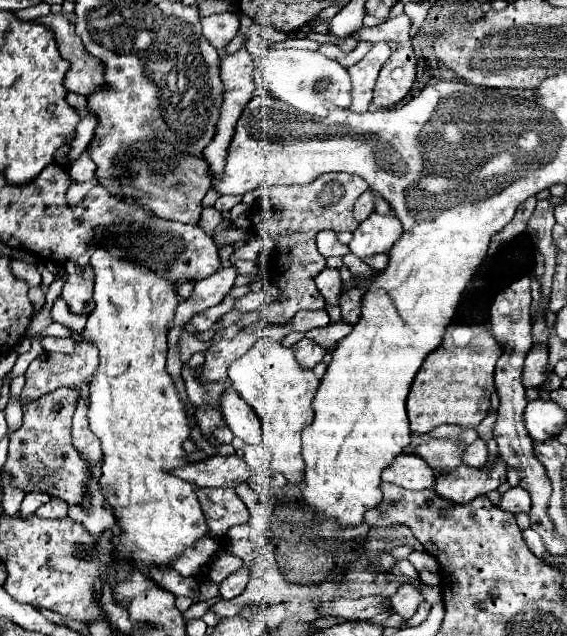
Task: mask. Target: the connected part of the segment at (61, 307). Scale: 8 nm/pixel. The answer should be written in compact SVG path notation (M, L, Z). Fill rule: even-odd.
M58 297L54 302L51 310L51 316L54 322L67 325L72 330L75 330L75 323L86 323L86 315L71 313L67 308L67 304L61 297Z

